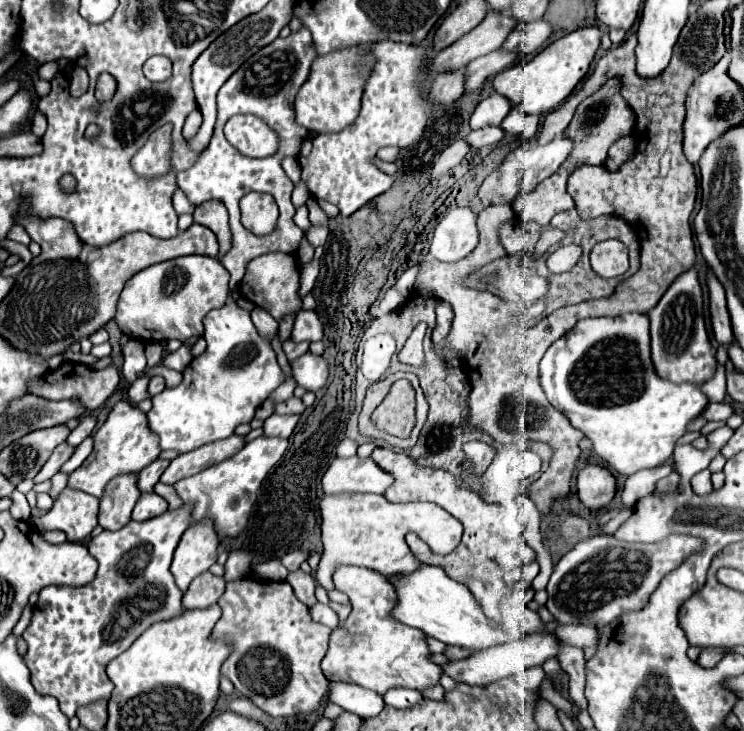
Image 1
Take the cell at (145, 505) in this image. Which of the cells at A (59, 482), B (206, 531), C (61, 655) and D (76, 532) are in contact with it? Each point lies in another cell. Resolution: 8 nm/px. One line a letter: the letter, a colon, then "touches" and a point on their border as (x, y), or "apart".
A: apart
B: apart
C: touches (150, 518)
D: apart

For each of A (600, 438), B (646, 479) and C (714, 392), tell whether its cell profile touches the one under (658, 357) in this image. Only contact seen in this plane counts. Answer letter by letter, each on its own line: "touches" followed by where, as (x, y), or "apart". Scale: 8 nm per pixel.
A: touches (654, 364)
B: apart
C: touches (711, 377)

